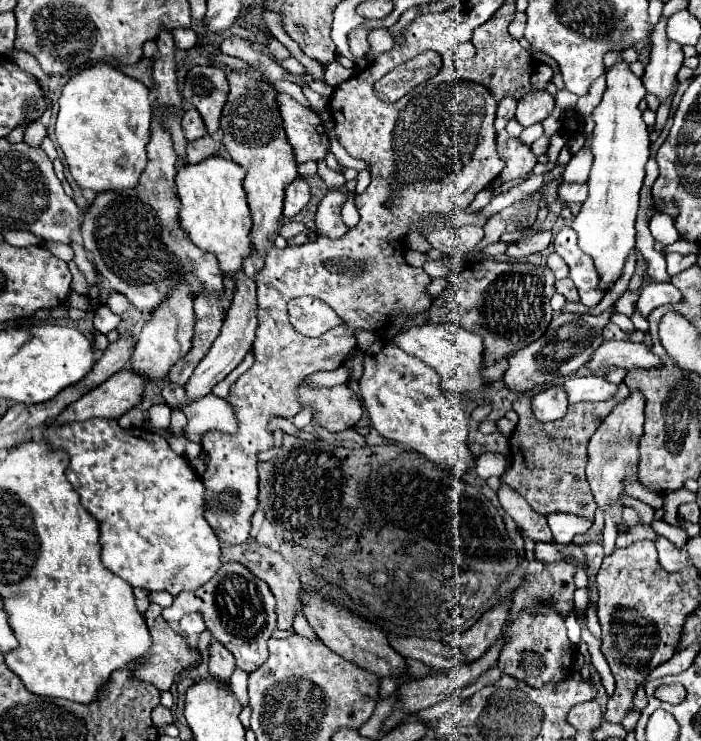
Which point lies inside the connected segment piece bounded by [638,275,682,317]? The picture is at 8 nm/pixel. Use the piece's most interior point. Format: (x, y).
(654, 295)

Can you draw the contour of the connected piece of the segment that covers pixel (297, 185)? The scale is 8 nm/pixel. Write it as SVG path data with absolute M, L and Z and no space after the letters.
M298 177L296 181L292 181L292 185L286 187L286 193L284 193L284 217L286 219L292 219L310 199L310 187L308 183Z

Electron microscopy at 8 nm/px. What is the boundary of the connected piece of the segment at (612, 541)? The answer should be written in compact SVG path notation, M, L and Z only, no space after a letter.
M606 517L606 529L604 529L604 553L606 553L606 557L612 555L612 551L616 549L616 537L618 537L618 533L614 531L614 521L610 517Z

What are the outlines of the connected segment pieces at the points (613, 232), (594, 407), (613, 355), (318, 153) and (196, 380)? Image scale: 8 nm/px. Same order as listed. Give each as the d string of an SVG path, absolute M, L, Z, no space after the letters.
M616 63L614 67L610 67L606 71L606 93L600 101L600 105L592 111L592 119L596 121L594 127L594 137L592 137L592 153L594 153L594 161L592 161L592 171L588 177L588 199L584 201L580 213L576 215L572 229L578 233L578 241L580 241L580 249L584 249L596 263L596 269L600 273L600 281L602 285L614 285L620 279L626 255L630 249L634 249L634 237L636 237L636 211L638 211L638 195L642 189L642 181L644 181L644 165L650 157L650 133L646 129L646 123L642 119L642 111L638 109L638 103L642 101L642 97L646 95L646 89L642 85L642 79L636 77L630 69L628 63Z
M620 383L618 391L612 401L600 401L600 403L590 403L582 401L576 405L568 407L568 413L554 421L554 423L540 423L534 419L532 413L532 397L530 395L520 395L514 403L512 409L518 413L520 421L510 437L510 457L512 457L512 467L500 477L502 483L518 491L526 501L532 505L532 509L538 509L542 515L550 513L572 513L584 519L594 521L596 513L596 503L592 499L592 493L588 489L586 481L586 447L590 437L600 425L600 417L604 413L610 413L610 409L624 401L630 395L630 389Z
M604 341L604 345L600 345L592 355L592 359L588 361L588 367L592 369L610 369L610 367L660 369L662 361L644 343Z
M278 93L278 105L288 141L296 151L296 161L306 163L324 159L330 153L330 141L318 115L286 93Z
M238 271L234 275L234 281L236 281L238 287L236 287L232 305L226 313L220 335L216 337L208 355L198 363L198 367L194 369L194 373L190 375L190 379L184 385L184 391L188 391L188 397L192 397L192 401L196 401L196 397L208 395L216 383L220 383L234 367L240 365L240 361L244 359L244 355L252 347L252 341L254 341L254 335L256 335L256 325L258 325L256 323L256 285L254 285L252 279L248 279L244 275L244 271Z

